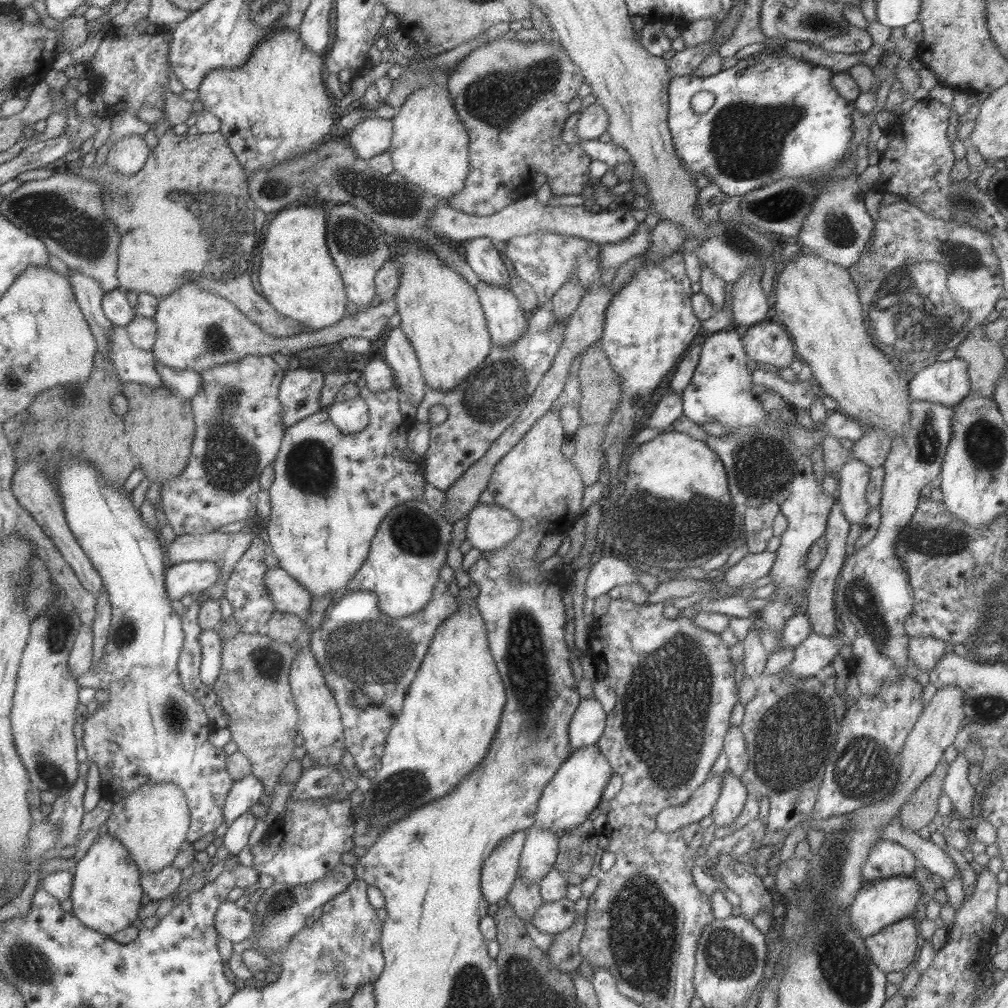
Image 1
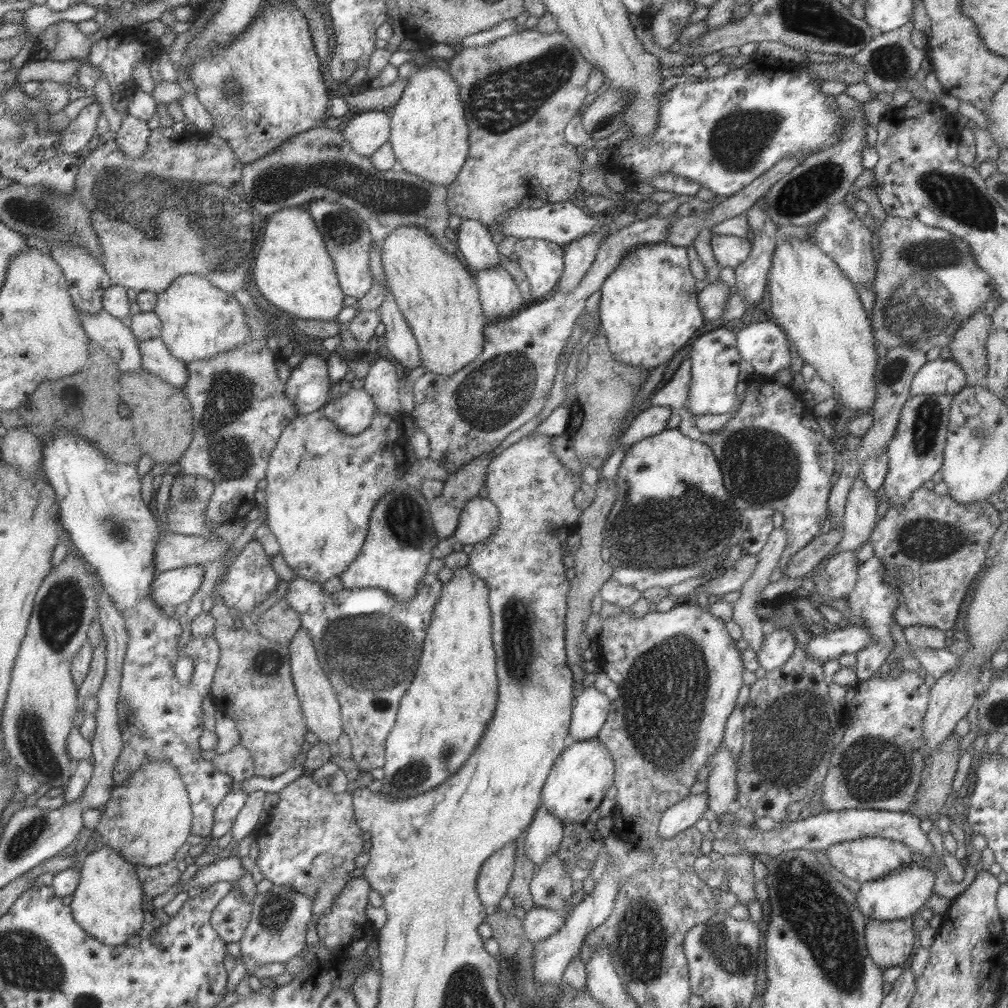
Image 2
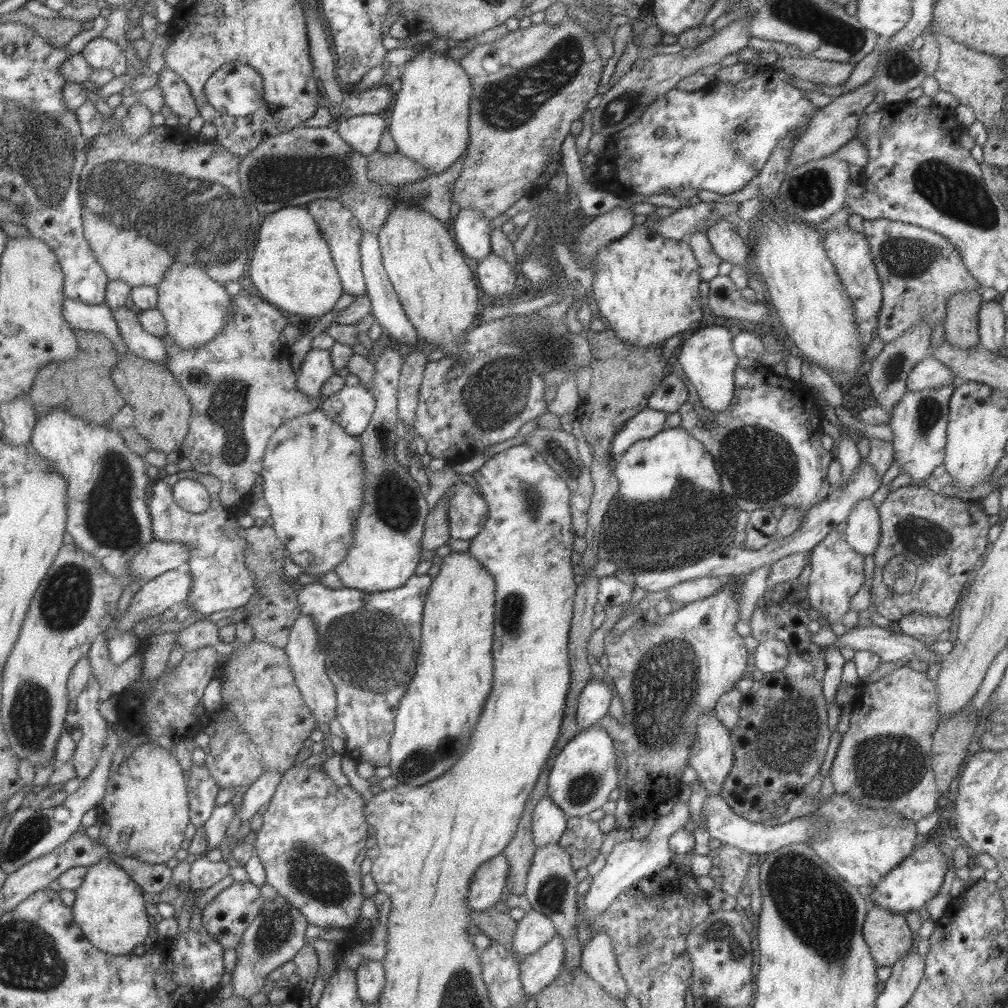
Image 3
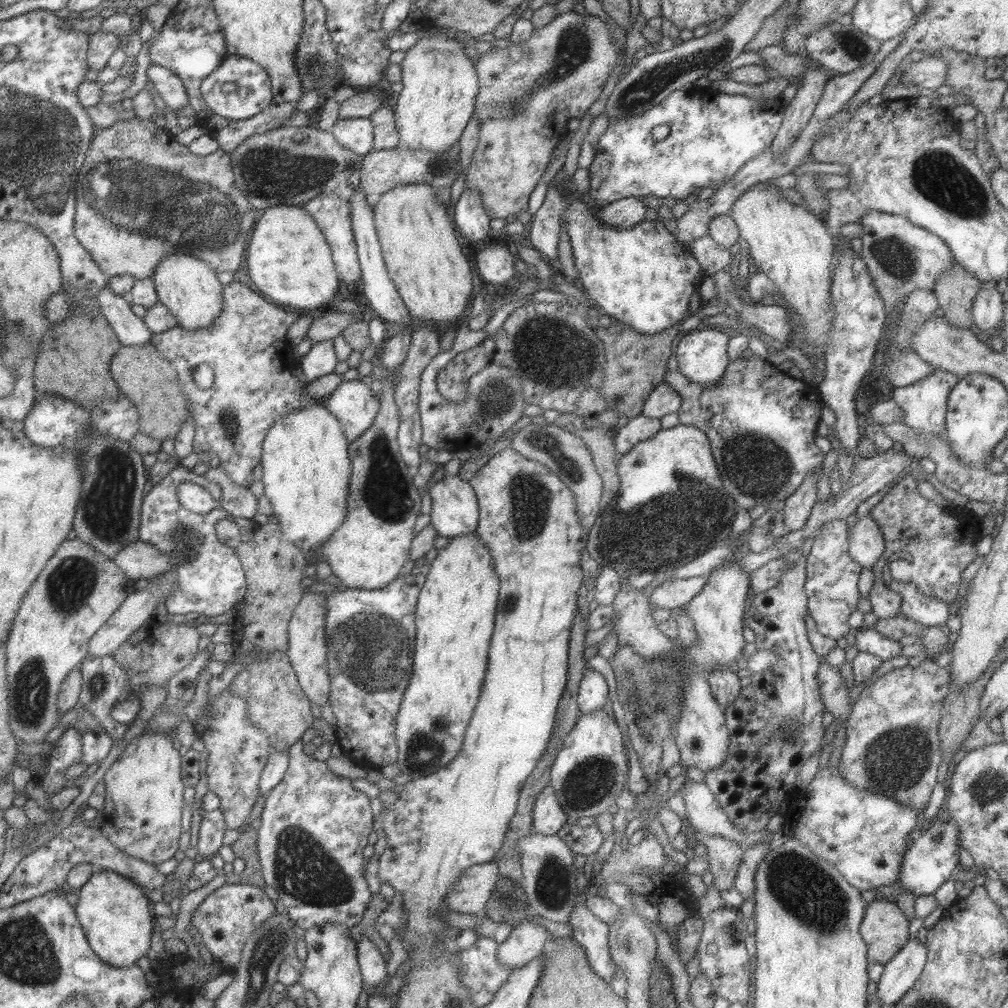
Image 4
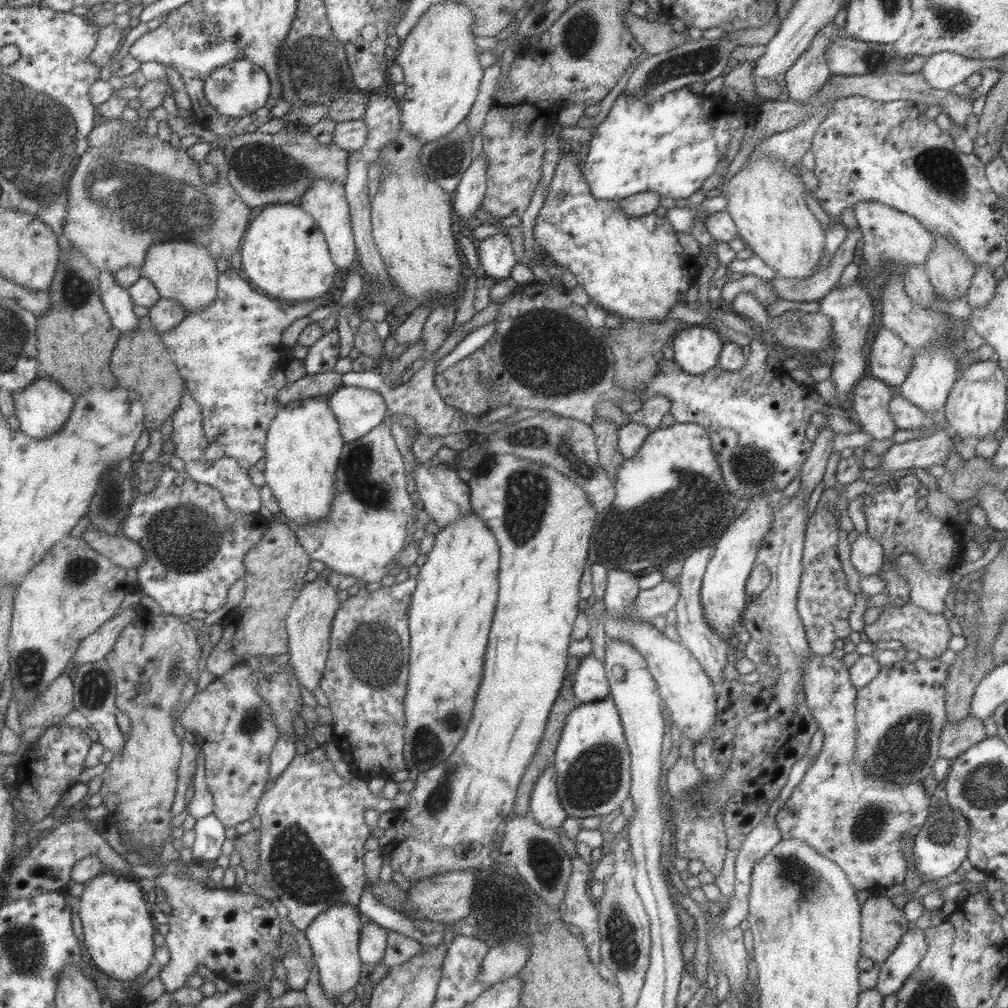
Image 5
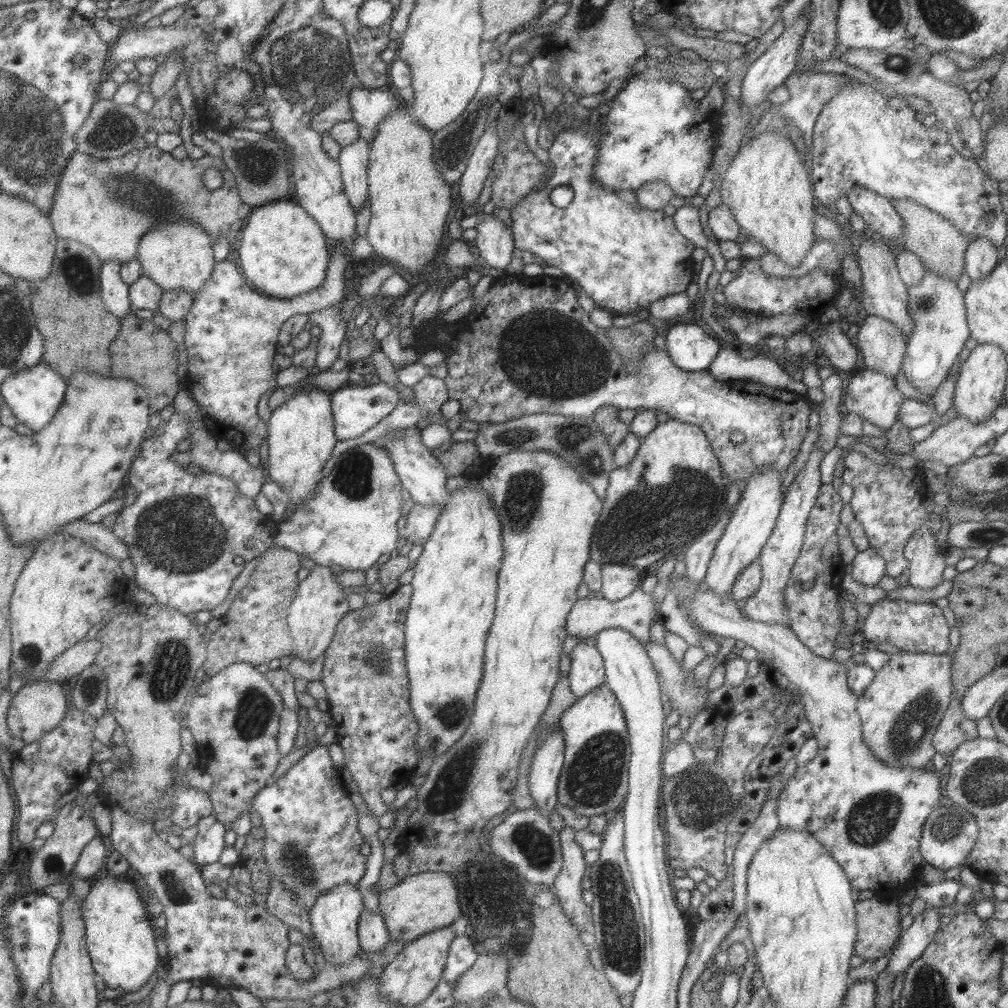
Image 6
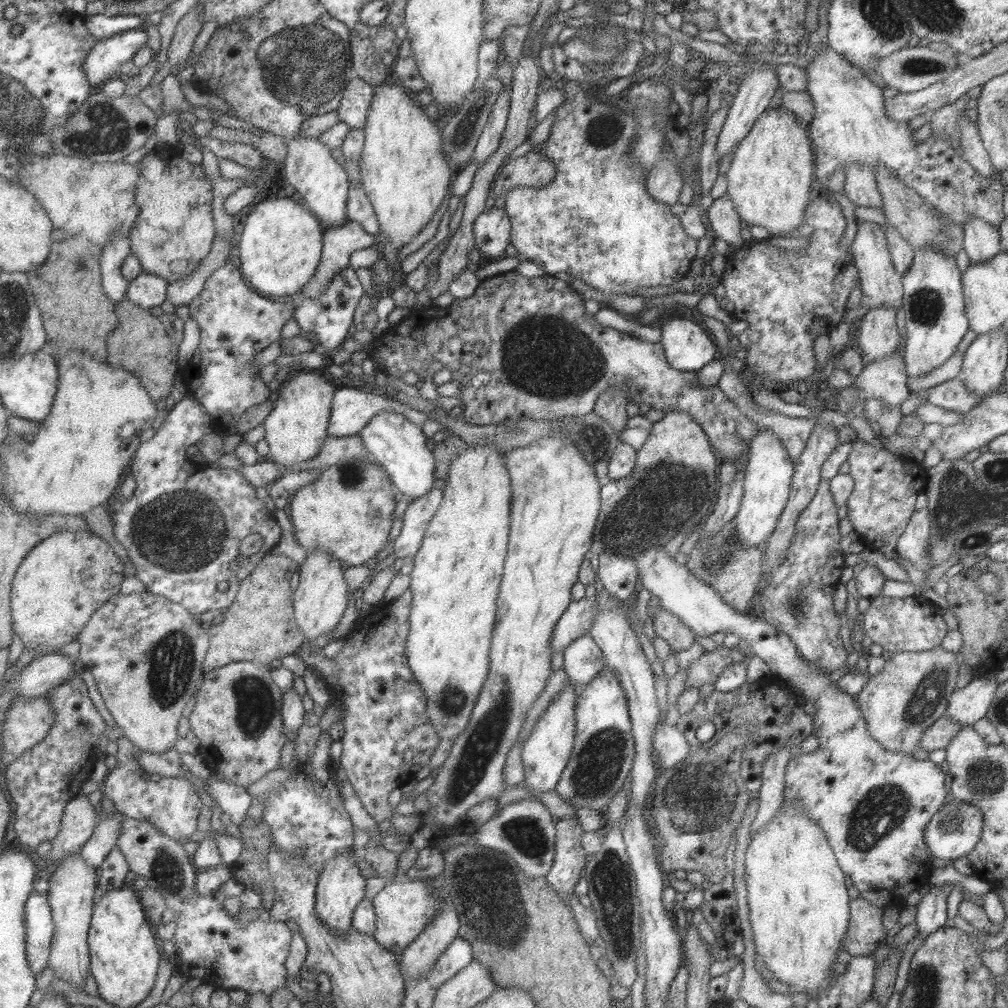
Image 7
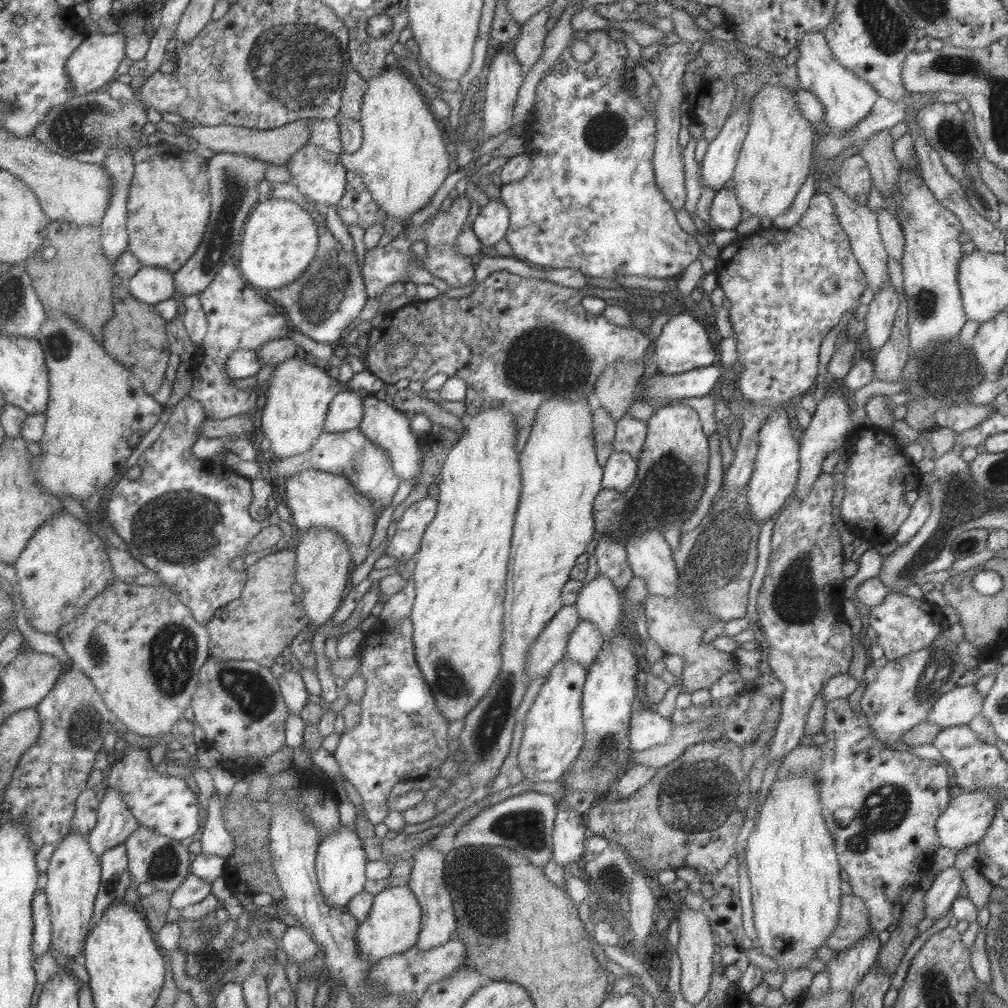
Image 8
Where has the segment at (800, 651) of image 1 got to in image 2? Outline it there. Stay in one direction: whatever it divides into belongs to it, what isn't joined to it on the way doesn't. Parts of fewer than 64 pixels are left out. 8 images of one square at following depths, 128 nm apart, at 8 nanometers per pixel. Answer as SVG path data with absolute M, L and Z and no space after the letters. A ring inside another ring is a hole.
M842 625L836 630L827 631L819 636L810 635L809 642L804 646L807 654L824 663L826 660L839 658L841 654L856 654L866 648L871 634L857 625Z

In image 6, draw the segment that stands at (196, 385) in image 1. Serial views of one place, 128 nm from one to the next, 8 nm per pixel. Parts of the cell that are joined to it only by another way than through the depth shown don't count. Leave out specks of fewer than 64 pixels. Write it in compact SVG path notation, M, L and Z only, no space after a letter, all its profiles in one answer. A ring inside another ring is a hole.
M103 261L100 266L99 284L105 308L118 319L131 310L128 299L128 284L120 277L119 261Z

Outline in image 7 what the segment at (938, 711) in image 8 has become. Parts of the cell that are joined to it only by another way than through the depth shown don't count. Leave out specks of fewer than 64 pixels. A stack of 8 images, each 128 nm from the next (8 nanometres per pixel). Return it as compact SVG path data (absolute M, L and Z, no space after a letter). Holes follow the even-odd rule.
M994 678L971 679L951 694L944 716L962 726L972 726L977 720L986 717L998 684Z

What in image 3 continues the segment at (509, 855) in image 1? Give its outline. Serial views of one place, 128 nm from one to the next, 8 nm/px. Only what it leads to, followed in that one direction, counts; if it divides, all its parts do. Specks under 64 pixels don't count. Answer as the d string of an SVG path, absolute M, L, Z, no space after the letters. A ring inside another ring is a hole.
M503 854L480 864L472 874L466 894L466 905L473 911L492 909L506 888L509 872L507 859Z

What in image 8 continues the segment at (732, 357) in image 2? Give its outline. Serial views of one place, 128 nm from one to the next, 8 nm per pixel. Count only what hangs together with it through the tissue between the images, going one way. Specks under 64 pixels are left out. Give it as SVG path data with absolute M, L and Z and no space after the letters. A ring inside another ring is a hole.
M689 314L671 315L662 326L661 333L655 340L653 359L657 365L657 372L663 375L679 374L693 368L702 368L713 365L716 353L713 344L709 342L707 332L703 327L704 321Z

